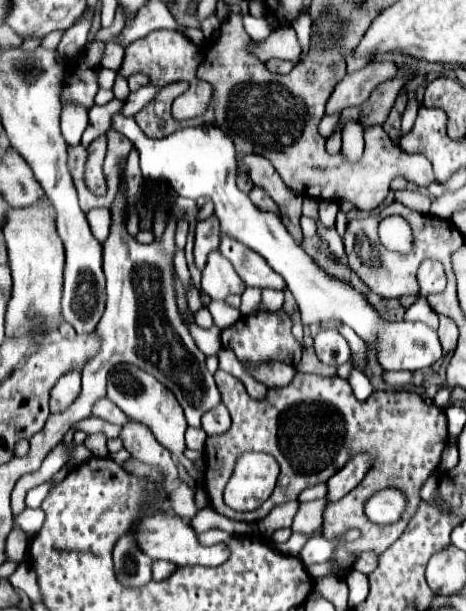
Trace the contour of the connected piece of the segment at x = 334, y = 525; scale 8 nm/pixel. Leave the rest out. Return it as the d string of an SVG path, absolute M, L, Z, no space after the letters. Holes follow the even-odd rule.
M218 370L214 374L216 384L222 392L222 402L228 408L230 416L232 416L232 428L222 434L222 436L208 436L206 440L206 490L208 496L212 500L212 506L218 514L232 518L232 520L244 520L244 522L256 522L262 520L274 506L288 502L288 500L296 500L298 494L304 488L310 488L314 484L326 482L330 476L334 476L348 460L352 460L352 456L356 456L358 452L370 454L372 460L372 468L368 470L368 474L364 476L364 480L356 486L356 490L352 490L342 500L330 502L326 506L324 512L324 532L322 536L326 540L336 540L336 552L330 556L330 564L334 568L334 576L346 576L348 570L352 570L356 558L362 552L376 552L382 554L392 542L398 540L398 536L404 532L408 520L414 516L418 502L420 502L420 486L422 482L438 468L440 464L440 454L448 444L448 430L446 430L446 416L442 410L438 410L434 404L426 404L420 394L416 392L404 392L404 390L378 390L372 392L372 396L366 402L356 400L356 396L350 390L350 384L346 380L342 380L340 376L318 376L318 374L302 374L298 372L294 376L294 380L284 386L284 388L272 388L268 392L268 396L264 400L252 400L244 388L244 384L240 384L240 380L236 380L234 376L226 374L224 370ZM245 452L266 452L270 456L276 458L276 462L280 464L280 478L276 484L276 490L272 492L272 496L254 512L234 512L232 508L228 508L224 504L224 486L228 482L228 478L232 476L237 460ZM395 487L404 488L404 492L408 494L408 510L404 514L402 520L394 523L394 528L390 526L378 526L366 518L364 514L364 502L368 500L368 496L372 496L376 490L380 488ZM348 530L358 530L360 538L354 542L342 542L342 536Z

